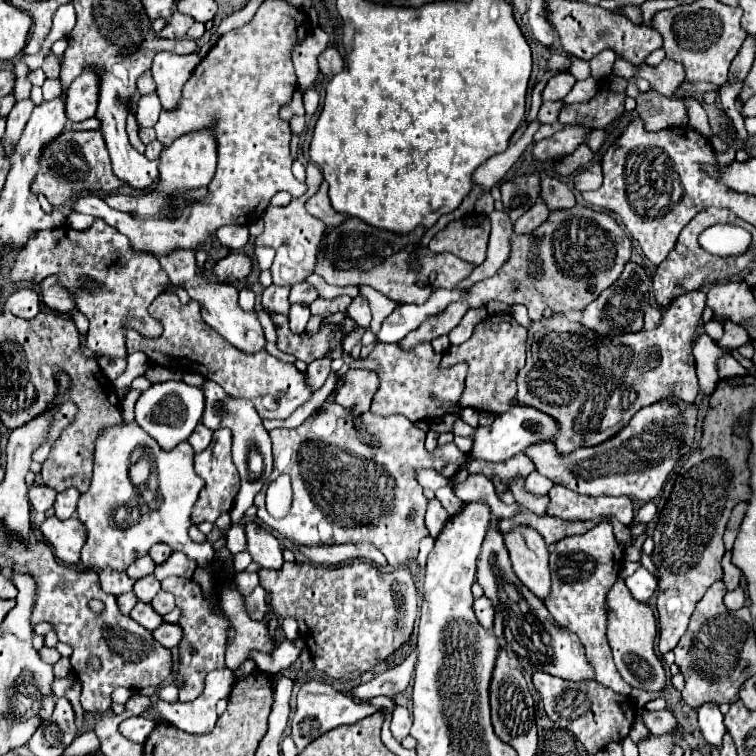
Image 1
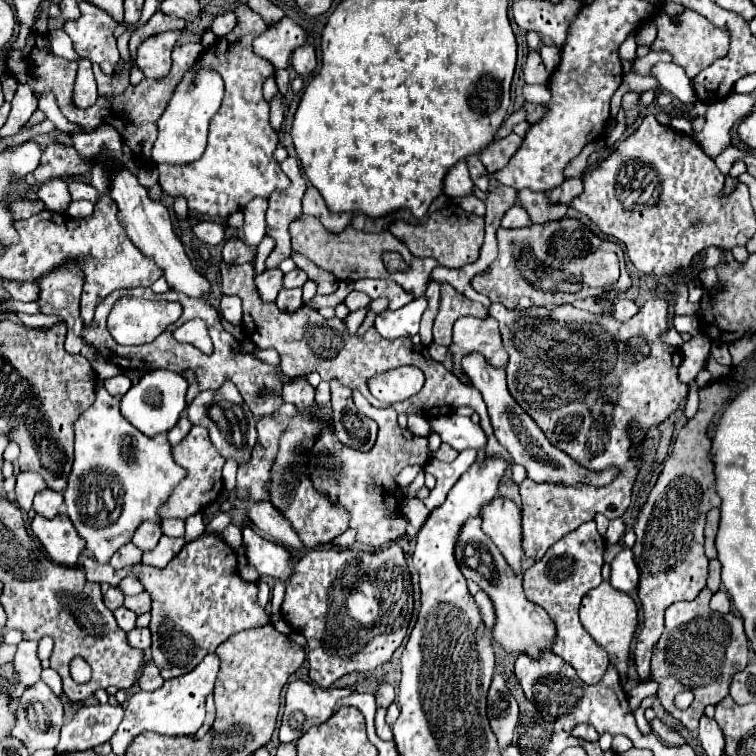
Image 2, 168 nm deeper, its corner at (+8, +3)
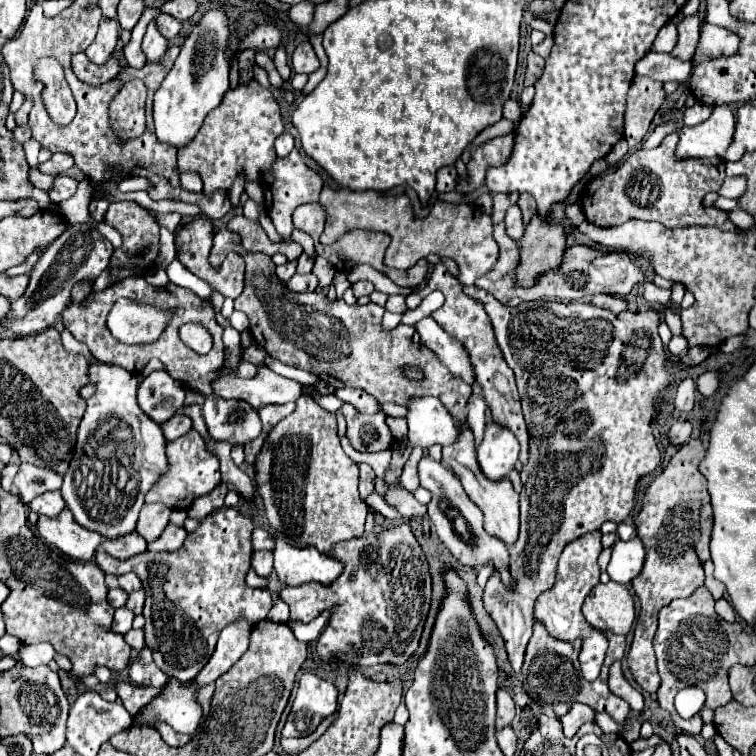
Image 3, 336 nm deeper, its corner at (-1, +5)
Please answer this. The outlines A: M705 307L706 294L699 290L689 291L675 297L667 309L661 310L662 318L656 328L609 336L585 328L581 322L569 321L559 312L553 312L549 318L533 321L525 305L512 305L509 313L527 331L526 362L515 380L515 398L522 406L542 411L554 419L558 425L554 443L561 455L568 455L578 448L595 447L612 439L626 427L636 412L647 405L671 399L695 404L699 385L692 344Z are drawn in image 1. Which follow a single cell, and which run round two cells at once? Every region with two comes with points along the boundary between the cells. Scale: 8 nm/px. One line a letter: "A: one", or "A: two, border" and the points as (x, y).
A: one

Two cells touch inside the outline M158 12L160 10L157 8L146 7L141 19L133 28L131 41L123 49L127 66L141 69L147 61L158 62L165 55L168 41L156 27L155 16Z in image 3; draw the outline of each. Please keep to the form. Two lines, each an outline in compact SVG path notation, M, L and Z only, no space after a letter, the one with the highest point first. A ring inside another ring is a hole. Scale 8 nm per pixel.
M146 7L141 19L139 19L139 22L137 22L137 25L133 28L132 36L130 38L131 41L129 41L123 49L125 60L127 60L127 66L141 69L148 61L142 50L142 39L145 35L146 26L151 22L151 19L155 19L158 12L160 12L160 10L157 8Z
M151 19L151 22L146 26L145 35L142 39L142 50L147 60L158 62L168 49L167 42L167 39L159 33L155 19Z

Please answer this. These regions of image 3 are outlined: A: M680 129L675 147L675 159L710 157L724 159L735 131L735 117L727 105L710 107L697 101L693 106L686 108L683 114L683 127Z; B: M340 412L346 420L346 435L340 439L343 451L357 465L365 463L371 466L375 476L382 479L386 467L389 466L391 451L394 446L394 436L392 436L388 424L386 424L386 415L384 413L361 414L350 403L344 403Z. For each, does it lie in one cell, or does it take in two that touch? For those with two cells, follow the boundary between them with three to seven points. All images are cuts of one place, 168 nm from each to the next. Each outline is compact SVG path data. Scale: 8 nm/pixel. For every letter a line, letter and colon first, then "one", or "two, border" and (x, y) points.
A: two, border (713, 107), (710, 116), (703, 121), (694, 125), (683, 125)
B: two, border (346, 435), (349, 442), (359, 451), (390, 451)

